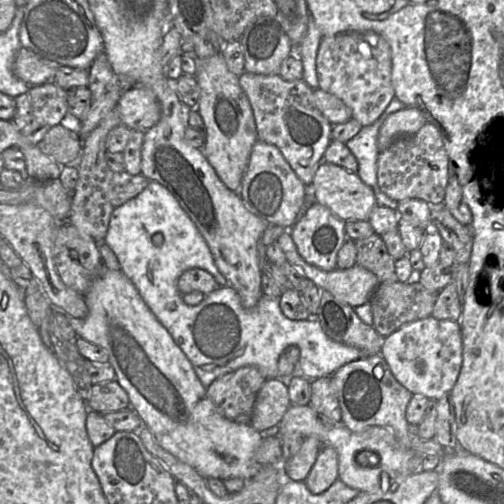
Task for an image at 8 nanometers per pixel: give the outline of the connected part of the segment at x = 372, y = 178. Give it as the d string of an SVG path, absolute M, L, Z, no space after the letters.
M394 97L376 121L363 126L353 138L345 143L357 159L358 176L373 189L377 205L394 210L397 209L398 202L385 195L380 190L377 182L377 160L379 155L377 138L379 129L385 119L393 112L404 108L406 108L406 105Z

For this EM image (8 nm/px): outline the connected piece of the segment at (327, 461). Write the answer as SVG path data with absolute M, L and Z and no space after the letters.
M323 445L304 482L313 494L320 494L338 478L338 453L332 446Z

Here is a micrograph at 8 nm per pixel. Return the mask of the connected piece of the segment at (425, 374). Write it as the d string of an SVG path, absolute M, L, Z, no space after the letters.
M430 315L407 323L384 337L380 354L386 360L396 380L413 395L439 400L444 394L450 393L461 370L463 344L460 321L440 320Z

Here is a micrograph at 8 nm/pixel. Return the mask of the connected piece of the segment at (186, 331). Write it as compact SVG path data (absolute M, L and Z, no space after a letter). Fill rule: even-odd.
M149 181L140 194L114 208L104 243L114 253L120 264L121 271L134 284L146 305L187 356L197 377L206 389L217 378L244 366L257 367L266 379L278 378L279 358L290 345L295 345L300 349L300 358L295 364L292 376L304 376L310 381L320 377L331 376L341 366L364 357L362 351L358 348L330 339L323 331L316 317L310 317L306 320L287 318L280 308L280 297L262 295L254 307L245 308L236 290L228 284L227 279L217 269L212 253L195 224L181 208L171 192L156 181ZM156 233L160 233L163 236L163 242L159 246L154 245L152 242L152 236ZM191 268L200 268L207 271L219 285L217 289L206 295L196 306L187 305L177 287L180 275Z

